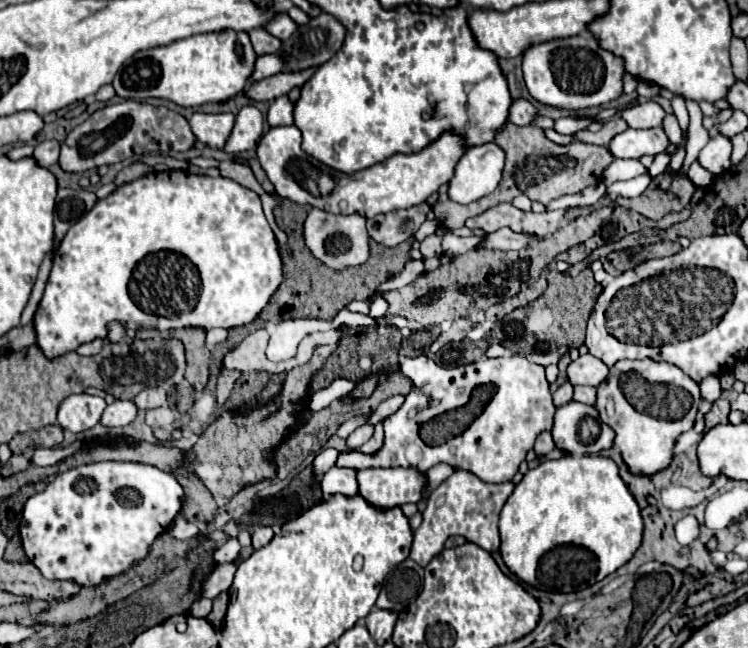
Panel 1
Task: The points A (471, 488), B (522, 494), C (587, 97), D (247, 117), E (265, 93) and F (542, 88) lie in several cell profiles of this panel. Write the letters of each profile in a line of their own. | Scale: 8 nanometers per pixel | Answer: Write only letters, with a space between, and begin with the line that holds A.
A
B
C F
D
E

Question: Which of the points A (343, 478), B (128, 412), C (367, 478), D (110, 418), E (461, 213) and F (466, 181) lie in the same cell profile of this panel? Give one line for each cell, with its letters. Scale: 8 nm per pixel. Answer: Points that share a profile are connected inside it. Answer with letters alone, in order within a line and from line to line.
A
B D
C
E
F

